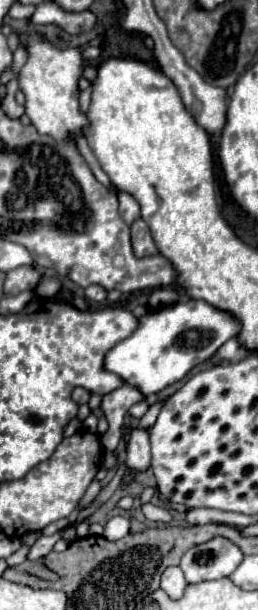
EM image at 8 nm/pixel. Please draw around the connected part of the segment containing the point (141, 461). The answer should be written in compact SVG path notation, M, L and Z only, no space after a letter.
M135 427L129 433L127 441L127 465L137 471L145 471L149 467L151 453L149 453L149 435L145 429Z

